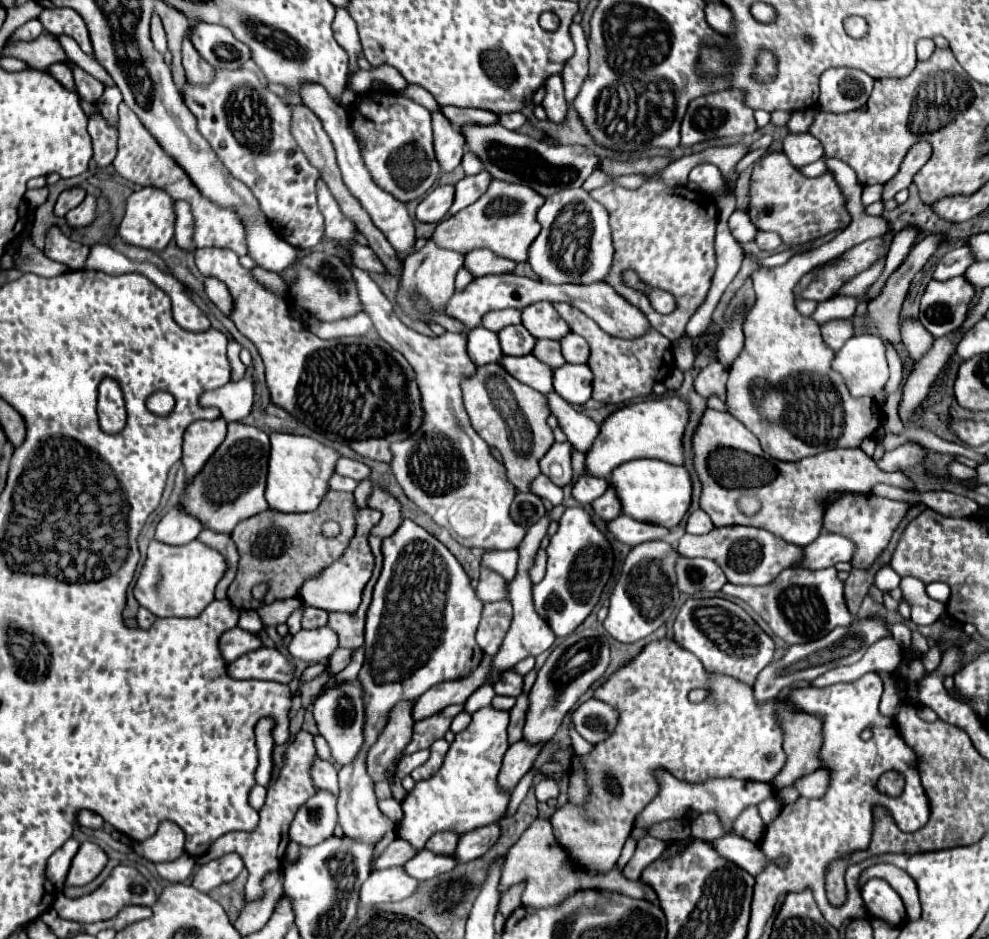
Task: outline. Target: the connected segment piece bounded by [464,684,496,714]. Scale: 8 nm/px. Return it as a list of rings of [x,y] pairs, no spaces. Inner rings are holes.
[[[484,684],[480,690],[476,690],[476,692],[466,700],[466,708],[464,708],[464,710],[470,712],[470,714],[474,714],[476,710],[484,708],[486,704],[490,704],[494,696],[496,696],[496,694],[493,690],[493,686]]]

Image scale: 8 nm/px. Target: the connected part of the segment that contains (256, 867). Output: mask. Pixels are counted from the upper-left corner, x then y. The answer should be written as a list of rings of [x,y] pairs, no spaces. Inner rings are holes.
[[[300,730],[296,734],[294,742],[286,750],[286,760],[284,760],[284,768],[280,772],[280,778],[267,787],[266,802],[258,810],[258,814],[260,814],[258,826],[252,832],[230,832],[230,834],[218,838],[206,854],[197,858],[197,863],[202,865],[227,853],[236,852],[250,872],[248,882],[246,882],[246,890],[244,890],[246,902],[254,902],[254,900],[260,900],[264,896],[262,880],[266,874],[280,870],[280,866],[282,866],[282,856],[284,856],[284,850],[290,842],[289,830],[290,824],[294,820],[294,814],[318,790],[310,778],[310,766],[314,764],[314,758],[316,758],[314,738],[312,738],[312,734]]]

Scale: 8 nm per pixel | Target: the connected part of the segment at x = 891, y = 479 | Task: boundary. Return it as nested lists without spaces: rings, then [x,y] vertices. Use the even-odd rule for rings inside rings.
[[[706,410],[704,418],[694,434],[694,466],[702,480],[702,496],[700,496],[700,508],[710,516],[714,526],[756,526],[770,530],[774,536],[784,538],[790,544],[796,546],[808,546],[818,538],[822,532],[822,518],[824,518],[824,504],[832,494],[868,494],[876,484],[884,482],[890,486],[898,486],[904,490],[914,490],[914,482],[904,472],[882,472],[876,468],[874,460],[866,456],[860,448],[834,448],[826,450],[822,454],[802,458],[800,462],[780,462],[770,458],[758,444],[758,438],[746,430],[742,422],[732,418],[732,414]],[[742,494],[758,496],[762,502],[762,508],[756,516],[744,516],[738,508],[738,498]]]

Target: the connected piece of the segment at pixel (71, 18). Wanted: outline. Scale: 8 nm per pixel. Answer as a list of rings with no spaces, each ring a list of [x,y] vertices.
[[[45,8],[39,20],[46,31],[56,36],[60,34],[72,36],[86,54],[92,54],[92,44],[86,24],[82,16],[78,16],[78,12],[74,12],[72,8]]]

